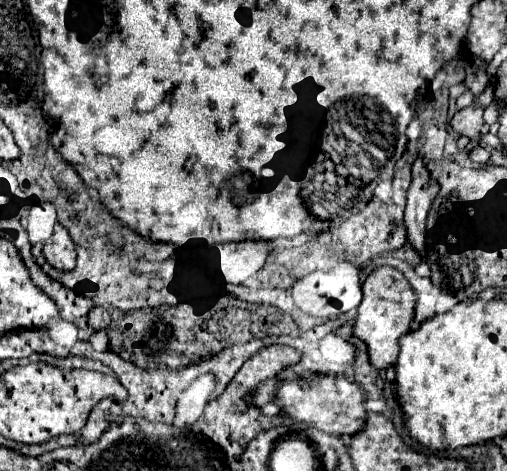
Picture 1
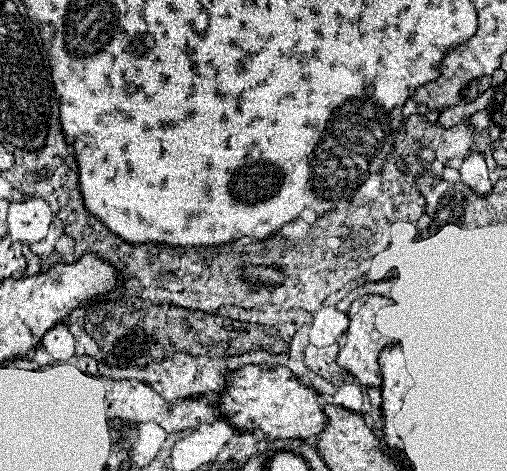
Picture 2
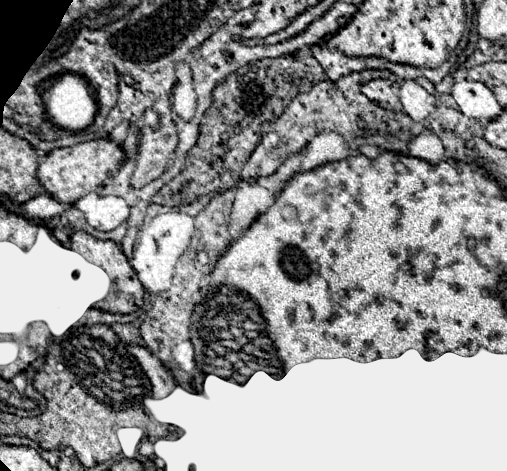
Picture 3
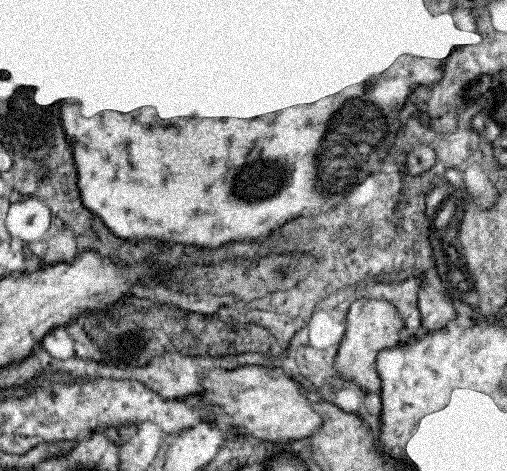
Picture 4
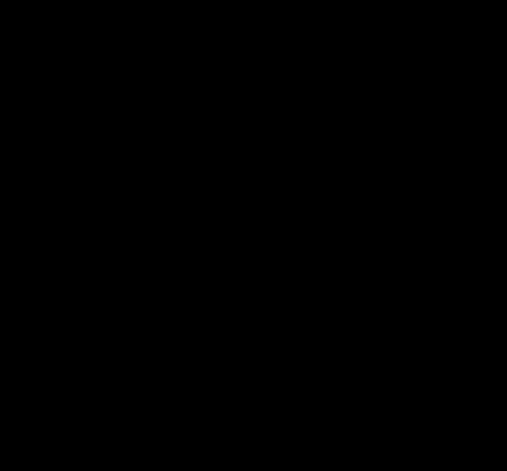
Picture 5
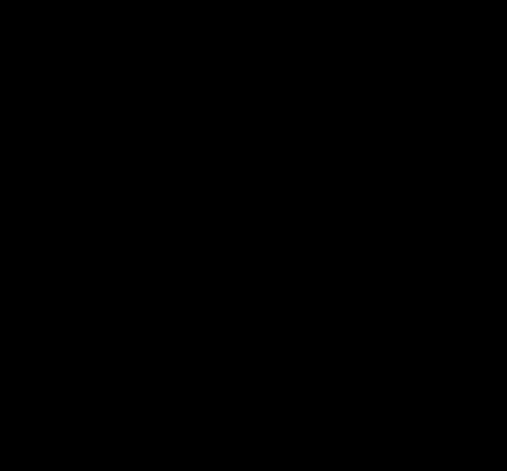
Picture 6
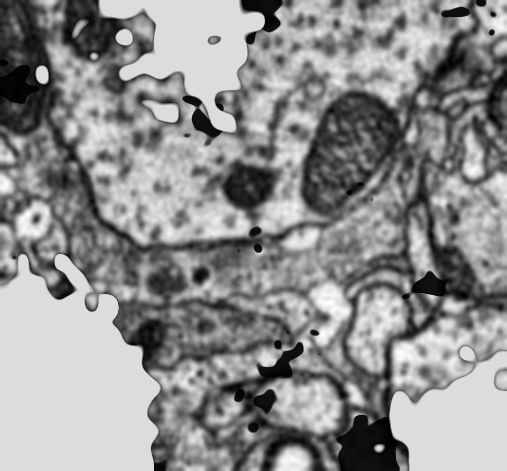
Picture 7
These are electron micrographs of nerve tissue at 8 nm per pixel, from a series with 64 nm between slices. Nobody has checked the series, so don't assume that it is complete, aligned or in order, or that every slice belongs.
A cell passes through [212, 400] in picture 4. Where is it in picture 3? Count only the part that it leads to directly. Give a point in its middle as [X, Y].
[68, 174]

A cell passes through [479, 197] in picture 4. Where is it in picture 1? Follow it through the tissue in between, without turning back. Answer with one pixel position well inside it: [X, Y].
[469, 121]

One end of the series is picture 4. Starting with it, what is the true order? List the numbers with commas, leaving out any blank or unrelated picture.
4, 2, 7, 1, 3

